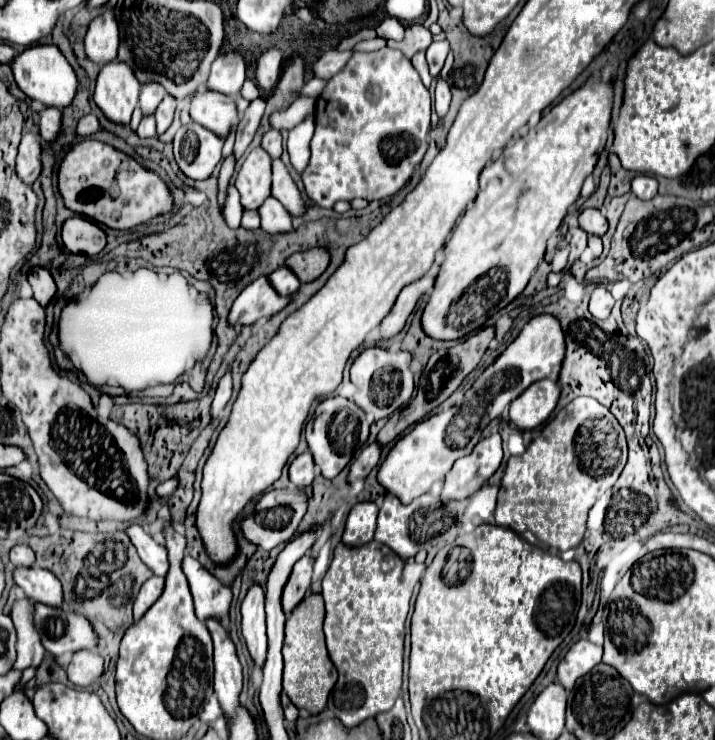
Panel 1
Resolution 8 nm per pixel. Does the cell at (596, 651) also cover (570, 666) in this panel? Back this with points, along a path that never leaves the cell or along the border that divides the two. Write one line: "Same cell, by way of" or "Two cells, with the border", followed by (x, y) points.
Same cell, by way of (572, 664)

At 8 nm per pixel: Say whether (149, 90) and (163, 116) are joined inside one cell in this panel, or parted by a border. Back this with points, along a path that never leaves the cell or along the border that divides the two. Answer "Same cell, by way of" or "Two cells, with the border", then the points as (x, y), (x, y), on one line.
Two cells, with the border (154, 115), (156, 113), (156, 110), (159, 108), (159, 105), (162, 103), (162, 100), (167, 95)

